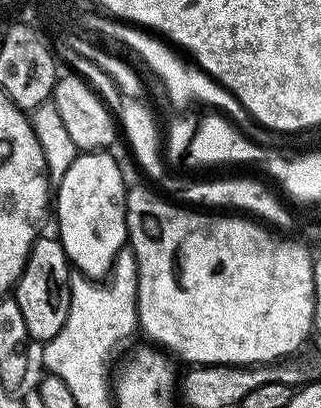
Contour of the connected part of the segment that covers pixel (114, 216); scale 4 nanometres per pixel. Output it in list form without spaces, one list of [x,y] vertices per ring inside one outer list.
[[[106,150],[102,151],[85,151],[79,154],[73,161],[73,165],[69,165],[69,170],[66,171],[65,177],[61,177],[61,181],[57,185],[57,190],[53,195],[53,215],[59,218],[59,232],[57,238],[59,244],[65,249],[67,259],[71,263],[72,268],[78,274],[87,276],[91,281],[103,281],[111,274],[111,266],[115,264],[115,258],[121,248],[128,246],[129,240],[127,237],[127,192],[129,190],[129,183],[123,180],[123,171],[119,168],[119,163],[113,156],[107,155]]]

